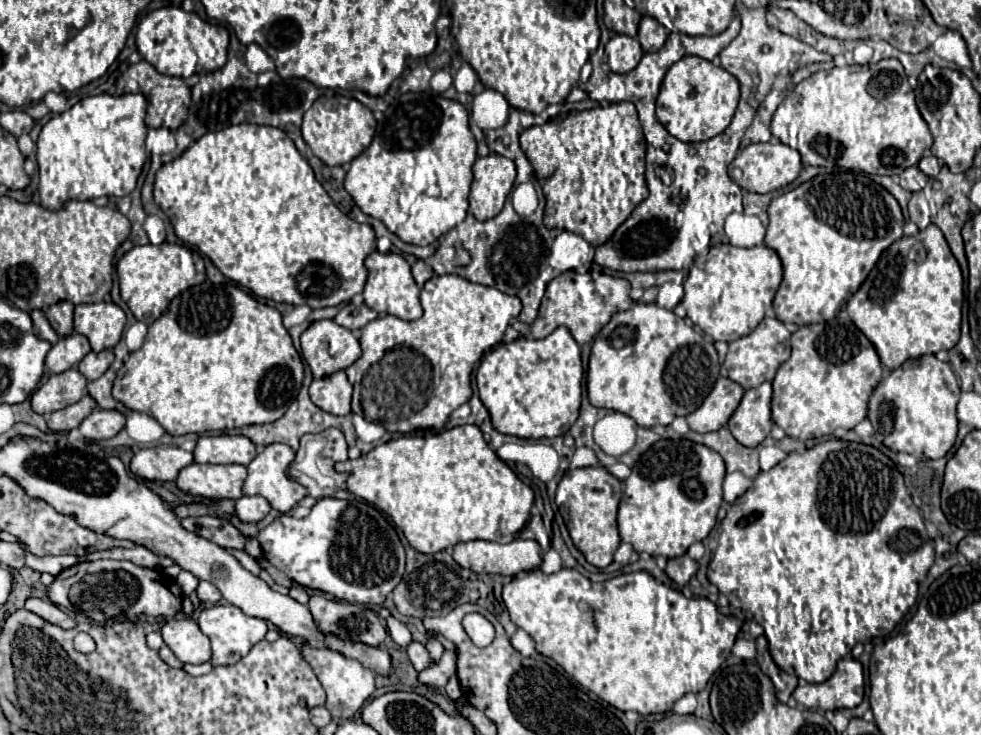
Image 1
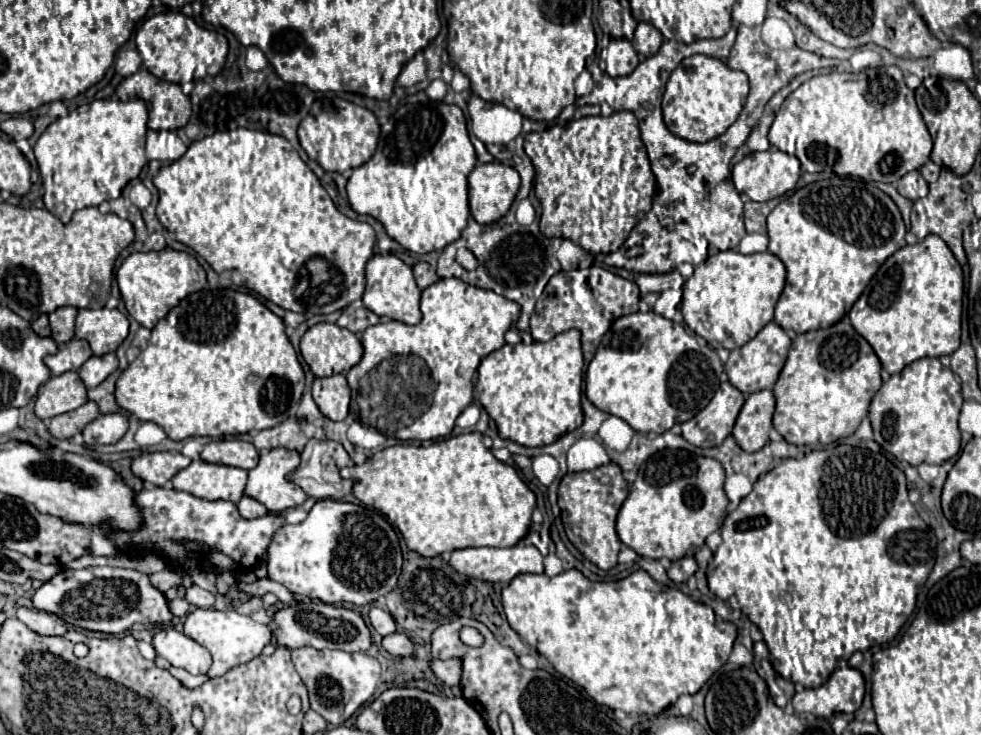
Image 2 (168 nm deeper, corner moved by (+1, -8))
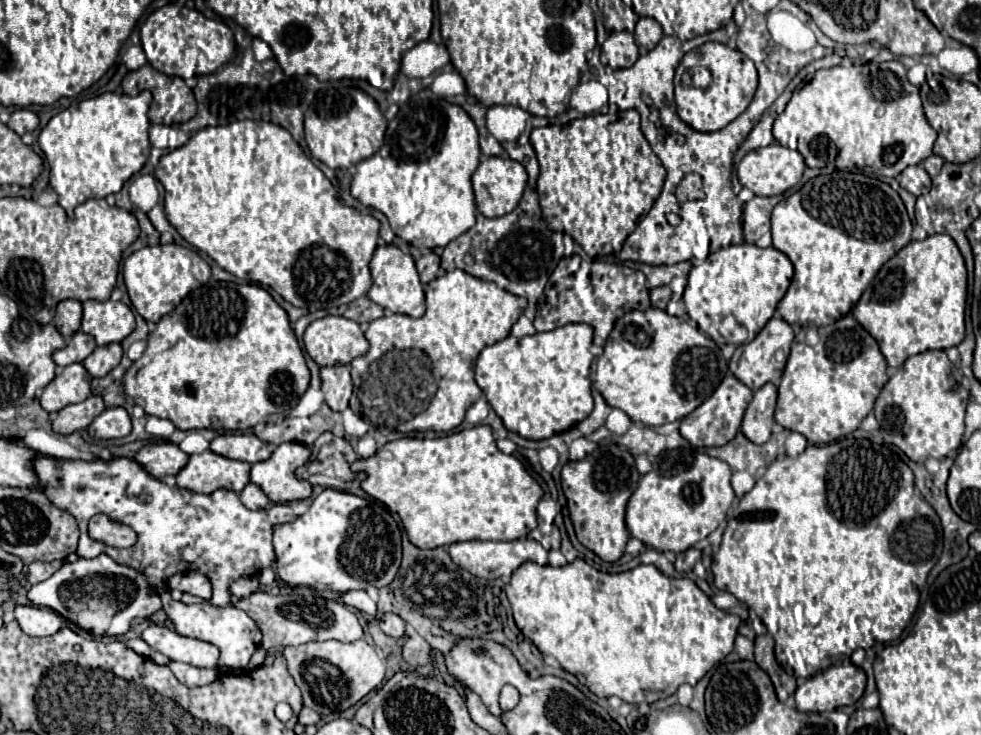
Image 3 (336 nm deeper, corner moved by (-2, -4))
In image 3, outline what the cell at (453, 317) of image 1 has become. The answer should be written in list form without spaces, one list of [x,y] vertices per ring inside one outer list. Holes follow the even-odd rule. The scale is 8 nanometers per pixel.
[[[460,269],[444,273],[424,287],[426,313],[420,319],[390,315],[370,321],[366,339],[370,349],[366,355],[352,361],[352,379],[356,379],[356,395],[362,403],[362,415],[376,427],[388,427],[402,433],[410,431],[438,431],[446,433],[464,421],[468,407],[482,395],[474,381],[474,361],[480,351],[508,337],[510,327],[527,307],[527,301],[512,295],[494,283],[476,279]]]

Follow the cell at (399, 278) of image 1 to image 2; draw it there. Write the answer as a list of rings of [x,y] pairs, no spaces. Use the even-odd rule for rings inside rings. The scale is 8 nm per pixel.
[[[373,255],[367,261],[365,267],[365,277],[367,277],[367,289],[363,295],[363,303],[369,311],[377,313],[379,317],[389,317],[407,325],[415,325],[421,321],[421,311],[419,311],[419,297],[421,289],[415,283],[413,271],[409,265],[405,265],[399,257],[395,255]]]

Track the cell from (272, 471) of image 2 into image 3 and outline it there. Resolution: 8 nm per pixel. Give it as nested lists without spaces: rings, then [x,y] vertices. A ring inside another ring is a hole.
[[[282,443],[274,449],[272,457],[254,463],[250,471],[250,481],[258,485],[272,503],[290,503],[298,499],[308,499],[312,485],[308,481],[298,481],[294,471],[306,465],[310,459],[310,449],[302,443]]]

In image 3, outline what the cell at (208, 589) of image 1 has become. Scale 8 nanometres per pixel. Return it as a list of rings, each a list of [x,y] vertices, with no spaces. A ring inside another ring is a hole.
[[[178,573],[178,575],[172,575],[170,581],[168,581],[168,587],[170,589],[180,589],[182,593],[202,597],[206,601],[212,597],[212,583],[202,573]]]

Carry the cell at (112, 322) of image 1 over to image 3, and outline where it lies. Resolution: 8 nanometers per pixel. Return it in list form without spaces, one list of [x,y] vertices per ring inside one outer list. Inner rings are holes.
[[[84,301],[82,331],[94,335],[98,345],[120,343],[134,331],[134,313],[122,301]]]

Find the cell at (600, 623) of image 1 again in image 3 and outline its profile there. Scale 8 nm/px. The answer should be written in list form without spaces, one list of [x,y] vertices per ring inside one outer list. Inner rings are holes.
[[[576,559],[574,563],[568,563],[564,567],[550,567],[550,565],[536,565],[532,561],[520,565],[510,583],[506,585],[506,595],[508,595],[508,601],[512,605],[512,615],[514,615],[514,621],[518,625],[518,629],[524,633],[524,637],[528,637],[538,649],[542,655],[552,655],[556,657],[556,661],[566,669],[570,671],[572,675],[576,675],[580,679],[582,685],[586,685],[594,695],[598,697],[620,697],[622,701],[626,703],[632,703],[632,705],[640,705],[640,703],[654,703],[658,699],[658,687],[664,687],[668,685],[668,695],[676,693],[676,689],[682,685],[682,683],[688,683],[688,685],[696,685],[716,663],[720,663],[732,649],[734,649],[734,637],[738,635],[738,627],[740,627],[741,619],[738,615],[730,615],[722,609],[718,609],[698,587],[694,581],[682,577],[682,579],[672,579],[672,577],[666,577],[664,573],[660,573],[654,565],[638,565],[636,569],[630,569],[626,573],[616,573],[616,575],[610,575],[610,573],[602,573],[602,571],[596,571],[594,567],[590,567],[586,561],[582,559]]]

